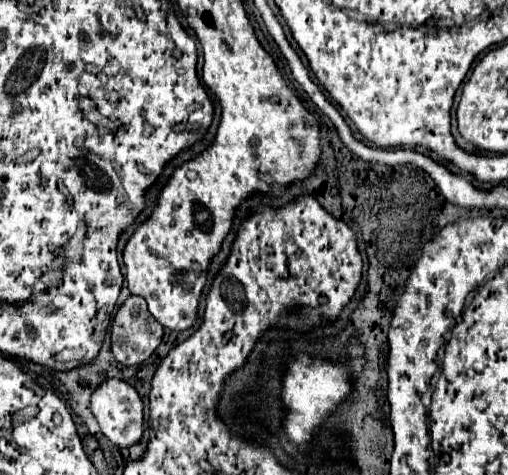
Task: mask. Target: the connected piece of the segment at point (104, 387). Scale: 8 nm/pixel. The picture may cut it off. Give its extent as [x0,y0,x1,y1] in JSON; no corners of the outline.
[91,379,143,447]

